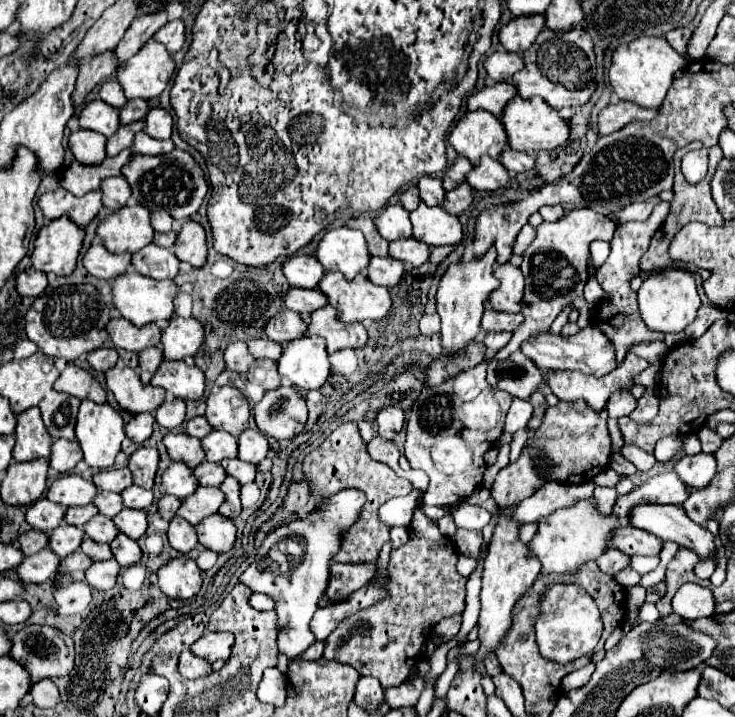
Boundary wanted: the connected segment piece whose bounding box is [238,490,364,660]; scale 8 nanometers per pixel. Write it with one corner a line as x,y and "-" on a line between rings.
344,490
332,496
332,500
328,500
324,506
312,510
306,520
296,520
276,528
266,536
266,540
258,548
254,562
238,578
238,582
246,584
252,592
274,596
278,626
282,628
282,632
278,632
278,650
286,654
290,660
316,642
308,624
318,608
320,596
326,592
330,578
330,560
340,548
344,530
348,530
352,522
358,520
362,504
362,492

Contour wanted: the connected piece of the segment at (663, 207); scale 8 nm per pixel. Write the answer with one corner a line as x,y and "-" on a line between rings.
658,202
646,222
618,224
618,228
614,232
614,238
610,240
610,246
612,246
610,256
606,258
606,262
596,272
596,280
600,282
606,298
602,298
600,304
596,304
596,308
594,308
592,316
590,316
590,324
600,328
608,336
608,340
612,340
612,344
616,348
616,362
618,364
624,360
626,352
634,344
652,342
652,340
664,340
664,334
644,328
644,324
640,320
638,304
636,304
636,292
630,288
630,280
640,274
640,259
644,252
647,251
656,228
662,224
666,214
668,214
668,204

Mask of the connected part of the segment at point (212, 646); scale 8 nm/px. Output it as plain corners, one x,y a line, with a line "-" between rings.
208,632
202,638
198,638
190,650
208,662
216,662
216,660
228,660
228,656
232,652
232,644
234,644
232,634

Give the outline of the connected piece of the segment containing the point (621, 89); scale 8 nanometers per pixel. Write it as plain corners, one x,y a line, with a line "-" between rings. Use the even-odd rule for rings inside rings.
642,36
636,38
628,44
620,44
612,52
612,64
608,68
608,80
614,90
614,94
620,100
632,100
644,108
658,108
672,86
672,74
676,70
682,70
684,58
678,54
668,40
664,38
652,38
652,36

